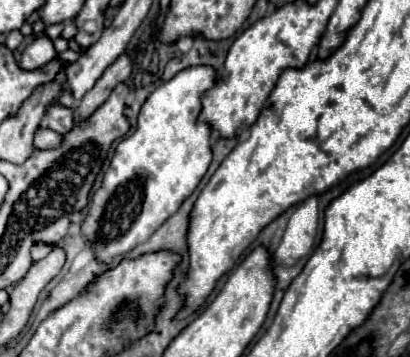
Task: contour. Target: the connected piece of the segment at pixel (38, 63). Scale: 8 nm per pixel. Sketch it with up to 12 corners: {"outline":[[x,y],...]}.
{"outline":[[40,37],[24,49],[20,67],[42,69],[54,57],[52,41]]}

